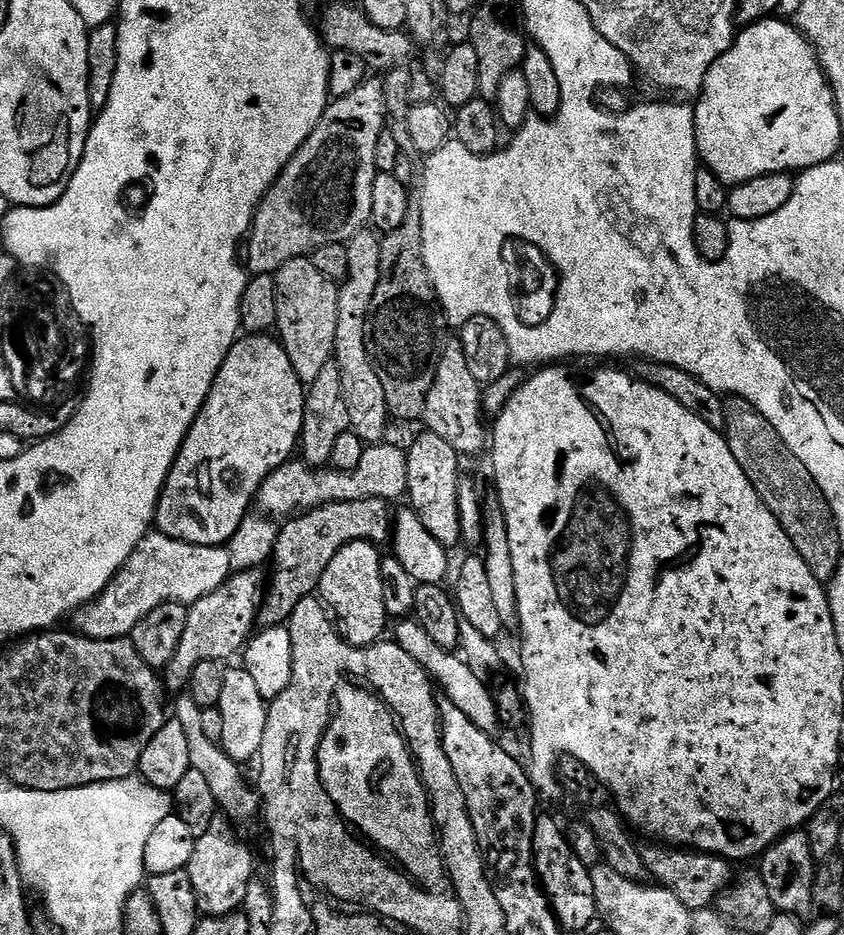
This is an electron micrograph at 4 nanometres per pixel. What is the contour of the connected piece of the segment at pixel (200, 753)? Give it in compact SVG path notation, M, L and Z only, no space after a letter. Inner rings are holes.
M186 694L179 697L176 704L174 718L182 722L182 730L186 730L186 743L190 746L190 762L194 770L200 771L206 777L207 784L210 785L210 791L213 792L217 805L224 810L227 819L232 822L236 820L248 820L251 816L259 817L262 812L262 801L260 793L255 787L248 785L248 780L244 777L241 765L230 754L226 754L219 744L210 742L206 738L206 733L202 727L202 714L204 709L198 707L194 698Z

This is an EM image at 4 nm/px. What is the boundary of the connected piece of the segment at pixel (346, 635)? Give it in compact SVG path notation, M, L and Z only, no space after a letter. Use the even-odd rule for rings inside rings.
M369 540L350 542L344 544L342 550L338 550L338 554L334 554L334 558L330 558L330 566L326 566L320 579L319 599L323 601L329 613L334 617L334 627L340 633L340 637L356 648L368 648L377 643L383 637L380 635L383 634L384 627L390 624L390 618L386 614L386 606L382 606L381 559L381 549L377 545L371 544Z

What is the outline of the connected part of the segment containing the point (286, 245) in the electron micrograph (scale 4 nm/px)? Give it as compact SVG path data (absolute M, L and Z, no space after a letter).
M369 78L358 86L358 90L346 94L346 98L335 98L322 114L318 126L302 142L302 146L290 158L280 177L270 186L256 208L252 228L242 248L242 260L252 276L271 276L286 262L311 257L318 246L347 244L354 234L365 231L371 221L370 194L374 190L374 178L378 174L375 166L375 151L379 135L384 132L384 81Z

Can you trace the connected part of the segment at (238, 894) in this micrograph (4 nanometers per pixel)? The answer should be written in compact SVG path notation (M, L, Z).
M217 818L206 834L197 836L194 854L190 854L186 871L190 886L194 886L196 911L201 917L225 916L244 907L246 890L254 877L252 852L236 837L231 827L235 828L227 819Z

